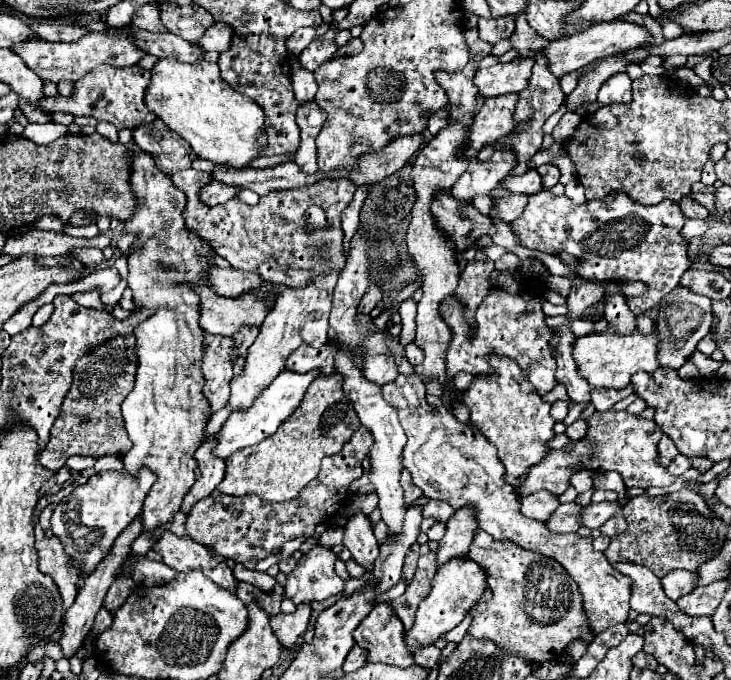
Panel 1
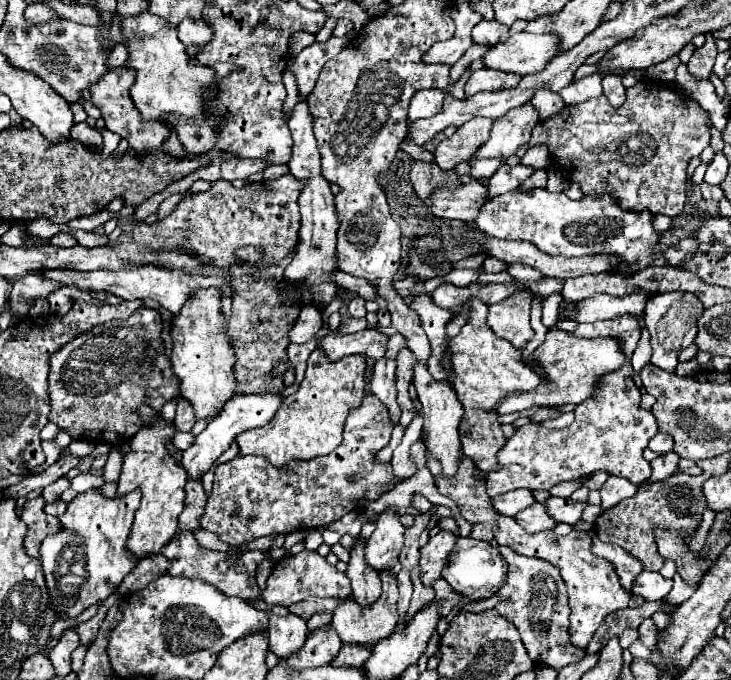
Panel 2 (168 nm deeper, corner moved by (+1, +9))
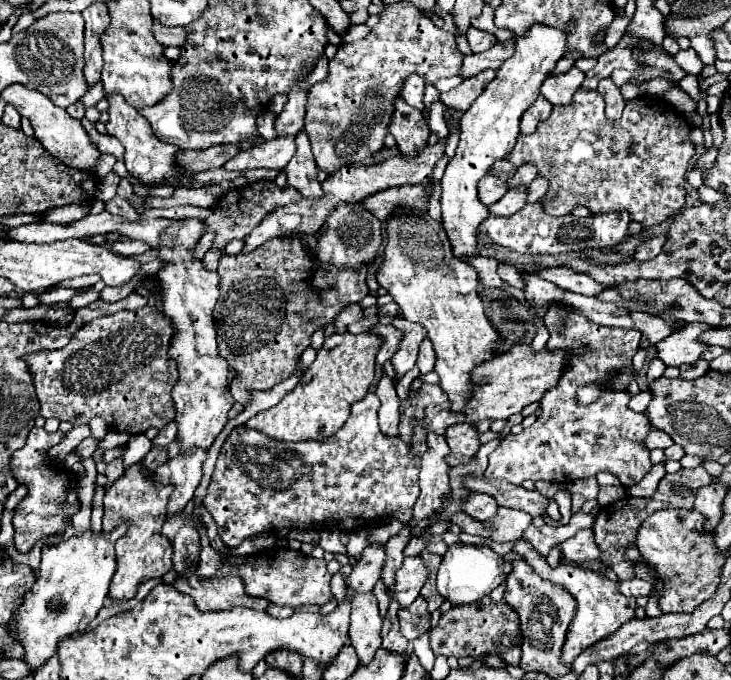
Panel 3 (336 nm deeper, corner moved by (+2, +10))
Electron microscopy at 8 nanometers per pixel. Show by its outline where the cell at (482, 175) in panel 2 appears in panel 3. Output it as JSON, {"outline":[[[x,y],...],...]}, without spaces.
{"outline":[[[533,24],[525,36],[517,36],[515,54],[505,60],[497,70],[495,80],[489,88],[473,102],[473,106],[461,118],[461,140],[453,160],[447,164],[447,170],[441,178],[441,208],[443,208],[443,226],[453,244],[455,256],[477,254],[477,226],[489,214],[489,208],[479,200],[477,186],[483,176],[489,174],[491,166],[505,158],[519,136],[519,118],[539,96],[539,88],[545,78],[551,76],[557,60],[567,50],[567,30],[551,28],[545,24]]]}

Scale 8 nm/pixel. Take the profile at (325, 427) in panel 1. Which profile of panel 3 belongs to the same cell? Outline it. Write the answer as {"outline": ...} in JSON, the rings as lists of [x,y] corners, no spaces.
{"outline":[[[349,332],[327,336],[301,382],[277,406],[251,418],[245,428],[263,432],[277,442],[307,442],[333,436],[349,418],[351,404],[361,400],[373,382],[377,344],[381,344],[381,340],[371,332],[357,336]]]}

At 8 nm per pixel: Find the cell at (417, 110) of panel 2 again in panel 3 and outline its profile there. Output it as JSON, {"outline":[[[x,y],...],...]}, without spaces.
{"outline":[[[409,76],[403,84],[403,90],[401,90],[401,96],[405,98],[407,104],[411,104],[413,108],[425,112],[425,104],[423,104],[423,90],[425,90],[425,82],[419,78],[419,76]]]}

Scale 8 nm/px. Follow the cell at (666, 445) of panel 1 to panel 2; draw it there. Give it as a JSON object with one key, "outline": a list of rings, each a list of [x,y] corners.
{"outline":[[[658,431],[652,439],[650,439],[650,443],[648,443],[648,447],[652,449],[652,451],[656,451],[656,453],[668,453],[668,451],[672,451],[672,445],[674,445],[674,441],[672,441],[672,437],[668,435],[668,433],[662,433],[662,431]]]}

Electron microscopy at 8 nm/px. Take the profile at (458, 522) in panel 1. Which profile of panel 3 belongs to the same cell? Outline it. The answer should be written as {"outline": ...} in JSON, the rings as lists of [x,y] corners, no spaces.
{"outline":[[[411,556],[403,560],[403,566],[397,572],[397,584],[393,596],[399,600],[401,608],[409,606],[421,592],[429,576],[429,568],[425,568],[425,560],[421,556]]]}

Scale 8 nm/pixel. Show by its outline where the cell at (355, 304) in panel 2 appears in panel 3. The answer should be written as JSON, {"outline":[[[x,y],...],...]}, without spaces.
{"outline":[[[349,304],[335,318],[335,332],[345,332],[349,324],[353,324],[353,322],[357,322],[361,318],[363,318],[363,308],[359,304]]]}

